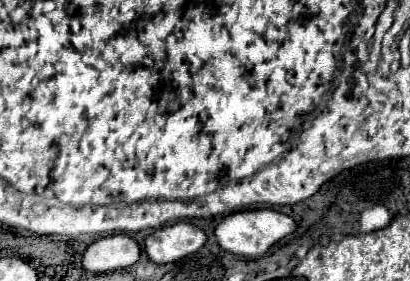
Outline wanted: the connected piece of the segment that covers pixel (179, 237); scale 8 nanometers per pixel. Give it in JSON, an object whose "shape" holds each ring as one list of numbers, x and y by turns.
{"shape":[[177,222,171,226,157,228,151,236,143,240,143,248,153,262,167,264,183,256,195,254,205,242,207,236,201,228,197,228,195,224]]}

